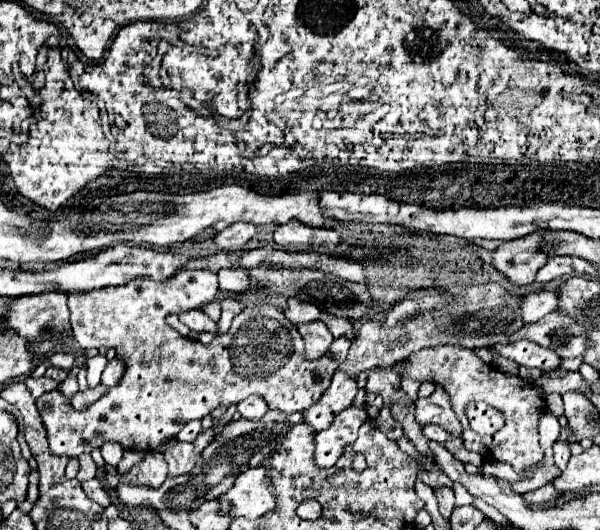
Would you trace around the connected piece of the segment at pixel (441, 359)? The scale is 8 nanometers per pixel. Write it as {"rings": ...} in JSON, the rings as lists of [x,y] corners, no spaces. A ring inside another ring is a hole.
{"rings":[[[443,345],[421,349],[409,357],[411,367],[405,375],[421,381],[435,379],[435,385],[441,385],[451,395],[453,411],[459,415],[463,425],[463,441],[467,451],[479,453],[483,459],[503,461],[515,467],[515,471],[523,471],[543,459],[543,449],[539,445],[539,419],[545,413],[545,399],[535,385],[527,385],[519,375],[507,375],[493,365],[483,363],[471,349],[459,345]],[[471,401],[485,401],[487,405],[503,411],[505,427],[495,435],[477,435],[469,427],[469,419],[465,415],[465,407]]]}

